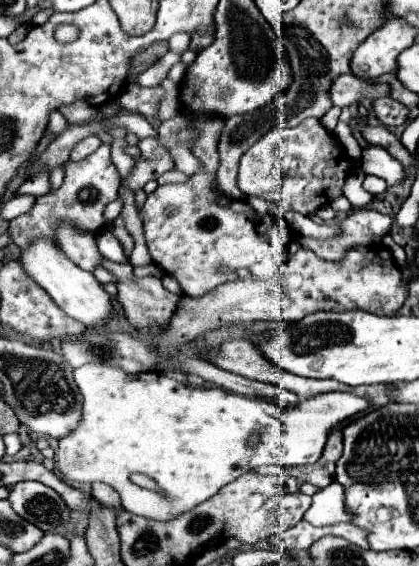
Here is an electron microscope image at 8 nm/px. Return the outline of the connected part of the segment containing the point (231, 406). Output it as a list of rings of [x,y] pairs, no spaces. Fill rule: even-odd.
[[[110,365],[78,367],[74,369],[74,381],[84,395],[84,415],[80,427],[60,439],[60,447],[56,451],[58,473],[68,483],[106,483],[120,493],[120,501],[126,511],[154,521],[170,521],[182,513],[188,513],[218,493],[220,487],[234,481],[234,477],[240,477],[254,467],[304,465],[318,461],[330,429],[348,417],[354,417],[354,413],[370,411],[370,403],[364,397],[350,393],[322,393],[300,401],[296,407],[284,409],[270,399],[242,397],[226,393],[224,389],[190,389],[158,371],[130,375]],[[254,431],[260,431],[260,443],[250,447],[248,437]],[[132,473],[144,473],[152,477],[164,495],[148,493],[148,489],[134,485],[128,479]]]

